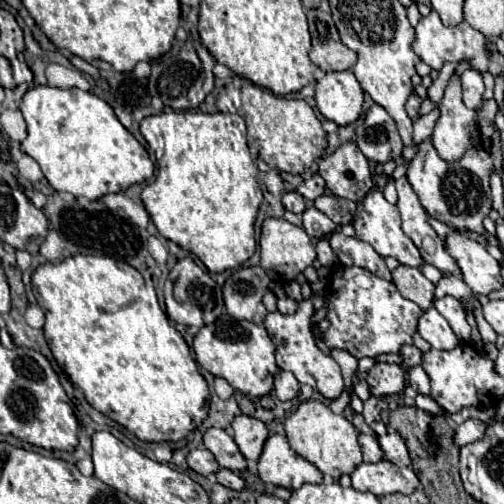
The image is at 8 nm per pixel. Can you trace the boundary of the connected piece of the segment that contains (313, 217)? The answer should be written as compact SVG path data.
M307 207L303 213L303 229L311 239L323 239L323 237L329 237L337 229L337 225L319 209Z

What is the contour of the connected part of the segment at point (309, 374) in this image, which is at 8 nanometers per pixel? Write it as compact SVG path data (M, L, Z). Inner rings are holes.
M311 298L301 301L299 309L293 315L283 315L279 311L273 311L265 319L265 329L269 331L269 335L271 335L271 339L273 339L275 347L277 347L275 357L277 357L277 365L283 371L291 371L297 377L299 383L311 385L323 397L337 399L343 393L345 383L343 383L343 377L341 377L337 361L331 355L325 355L315 343L311 328L311 317L314 311Z

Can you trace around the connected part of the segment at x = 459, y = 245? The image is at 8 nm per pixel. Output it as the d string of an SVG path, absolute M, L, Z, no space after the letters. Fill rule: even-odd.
M451 233L445 239L445 247L449 255L459 263L461 277L473 293L489 295L491 291L503 287L499 263L487 253L487 249L481 243L461 233Z

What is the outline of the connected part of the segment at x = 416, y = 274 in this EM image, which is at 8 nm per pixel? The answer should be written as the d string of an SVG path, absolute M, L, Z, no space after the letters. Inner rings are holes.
M399 265L393 271L393 283L405 299L417 303L421 309L431 307L435 297L435 285L421 273L419 267Z

